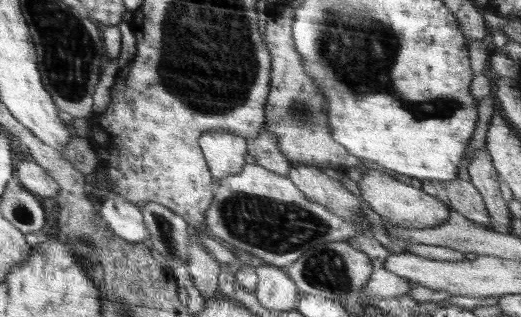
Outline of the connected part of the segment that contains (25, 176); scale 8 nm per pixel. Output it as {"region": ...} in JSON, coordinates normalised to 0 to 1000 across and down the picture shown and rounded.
{"region":[[[52,483],[33,517],[33,543],[44,593],[71,621],[107,625],[117,599],[113,580]]]}

